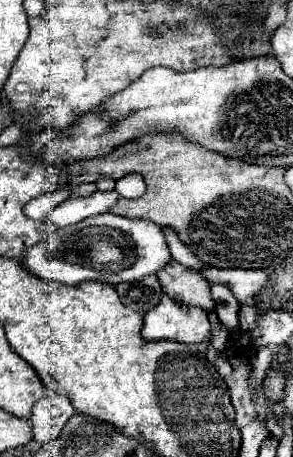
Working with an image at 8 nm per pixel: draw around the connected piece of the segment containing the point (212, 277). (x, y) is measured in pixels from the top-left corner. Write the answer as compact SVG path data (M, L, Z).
M208 267L206 271L202 271L202 275L208 281L216 281L216 283L230 287L230 291L234 293L234 297L240 303L256 297L264 289L264 285L270 281L270 273L264 269L216 269L216 267Z

